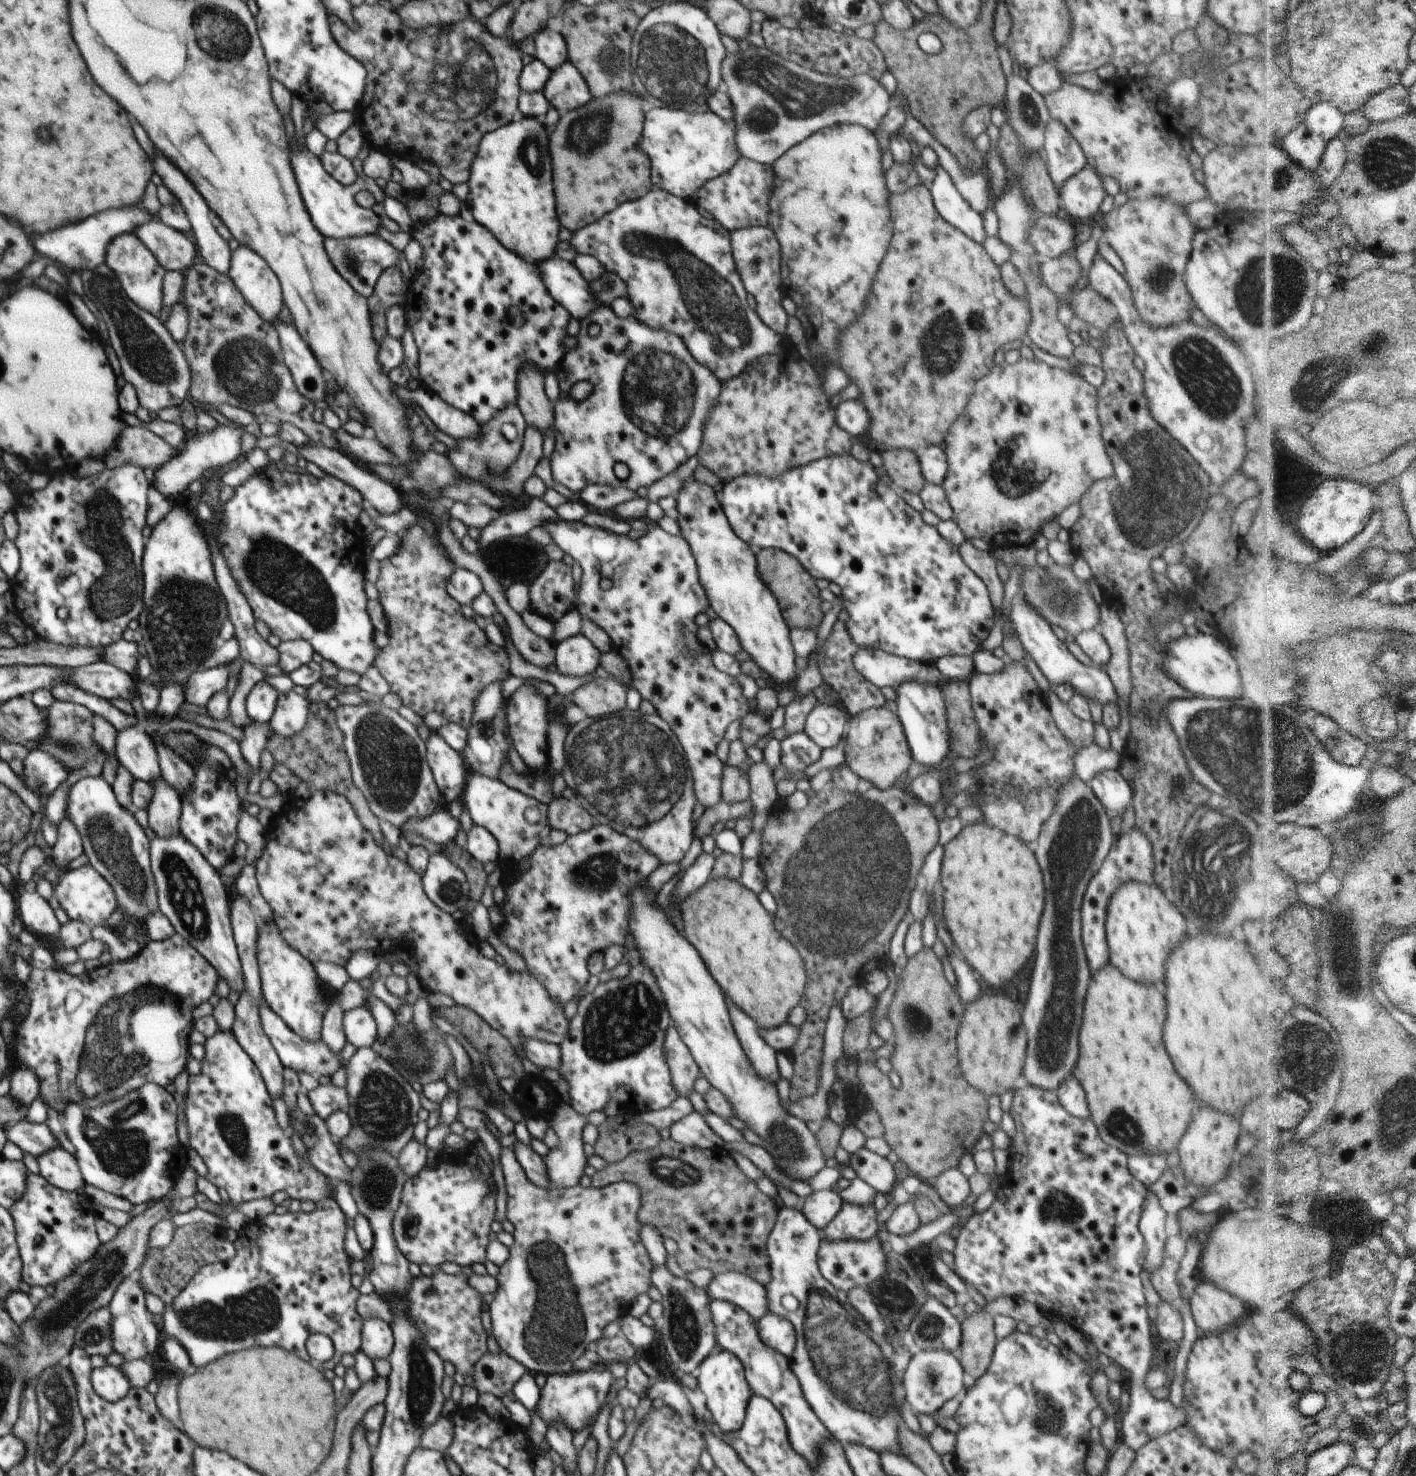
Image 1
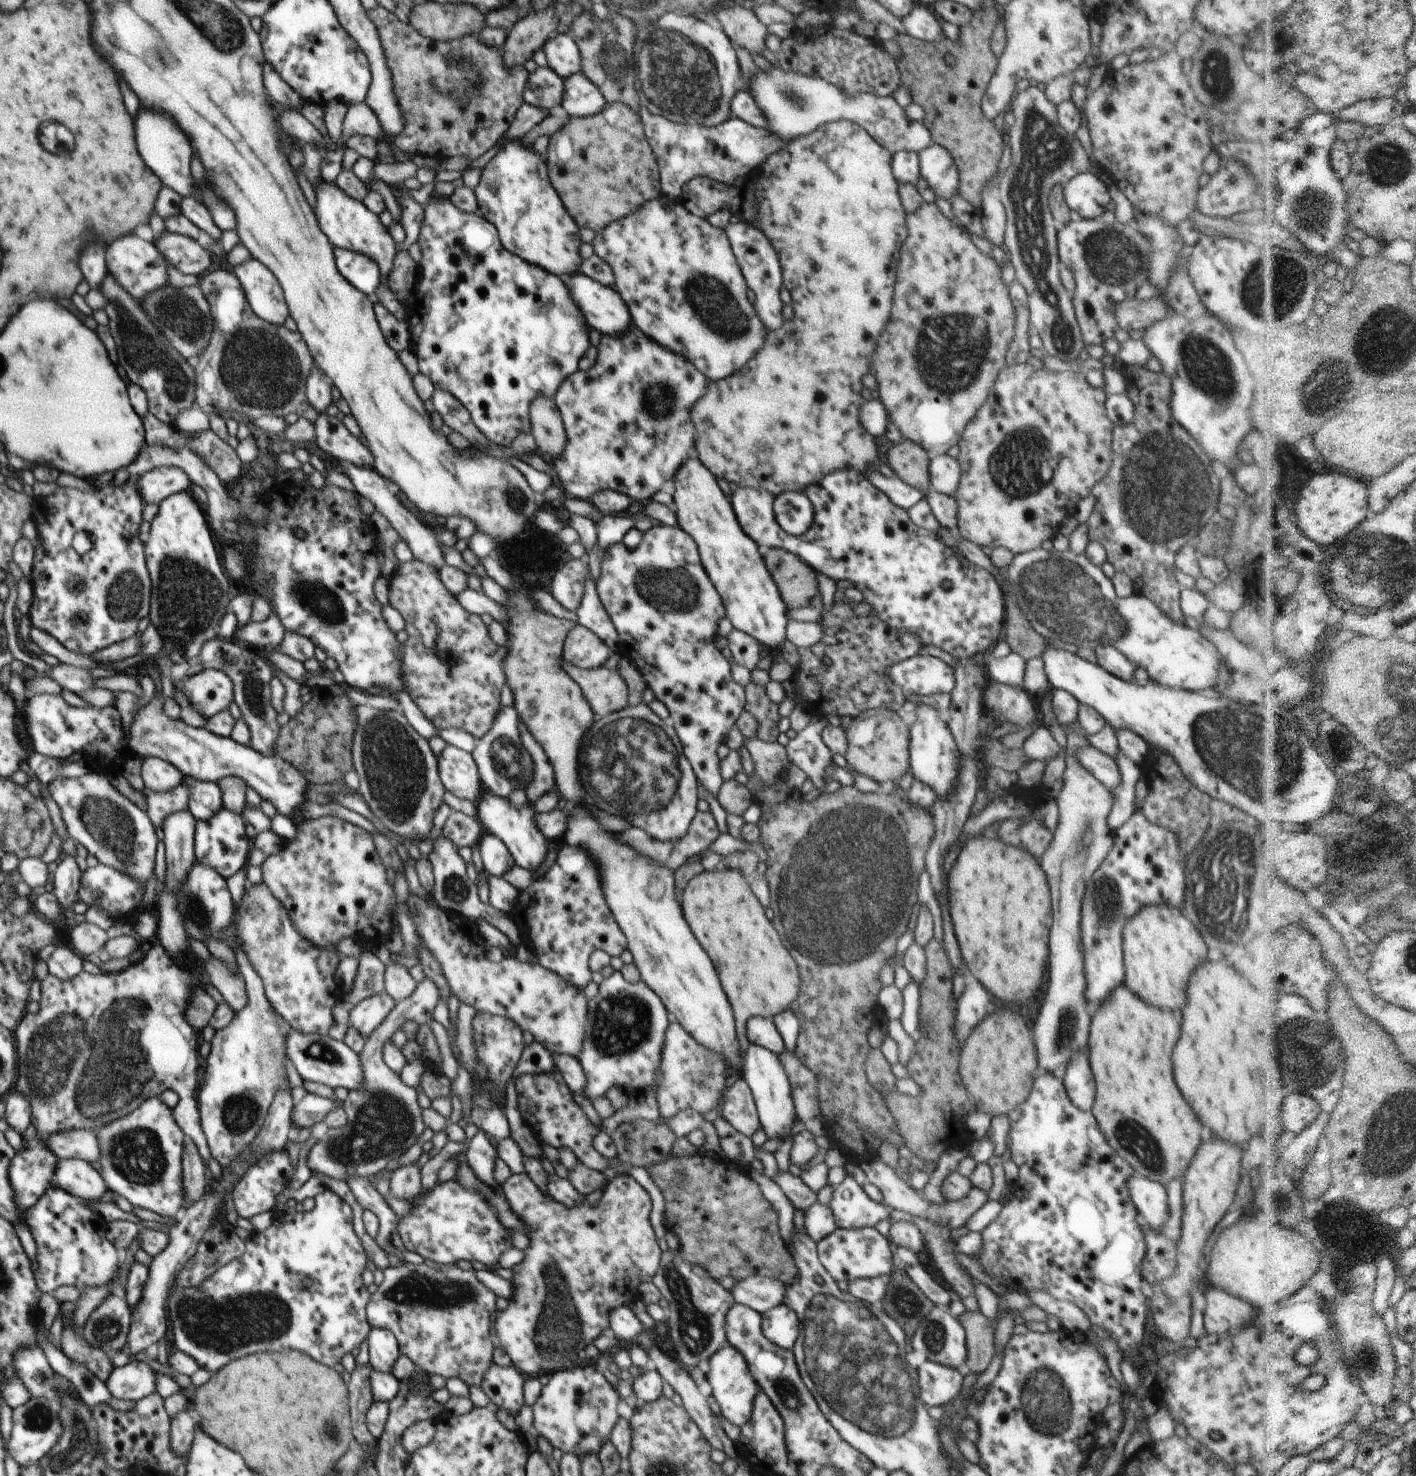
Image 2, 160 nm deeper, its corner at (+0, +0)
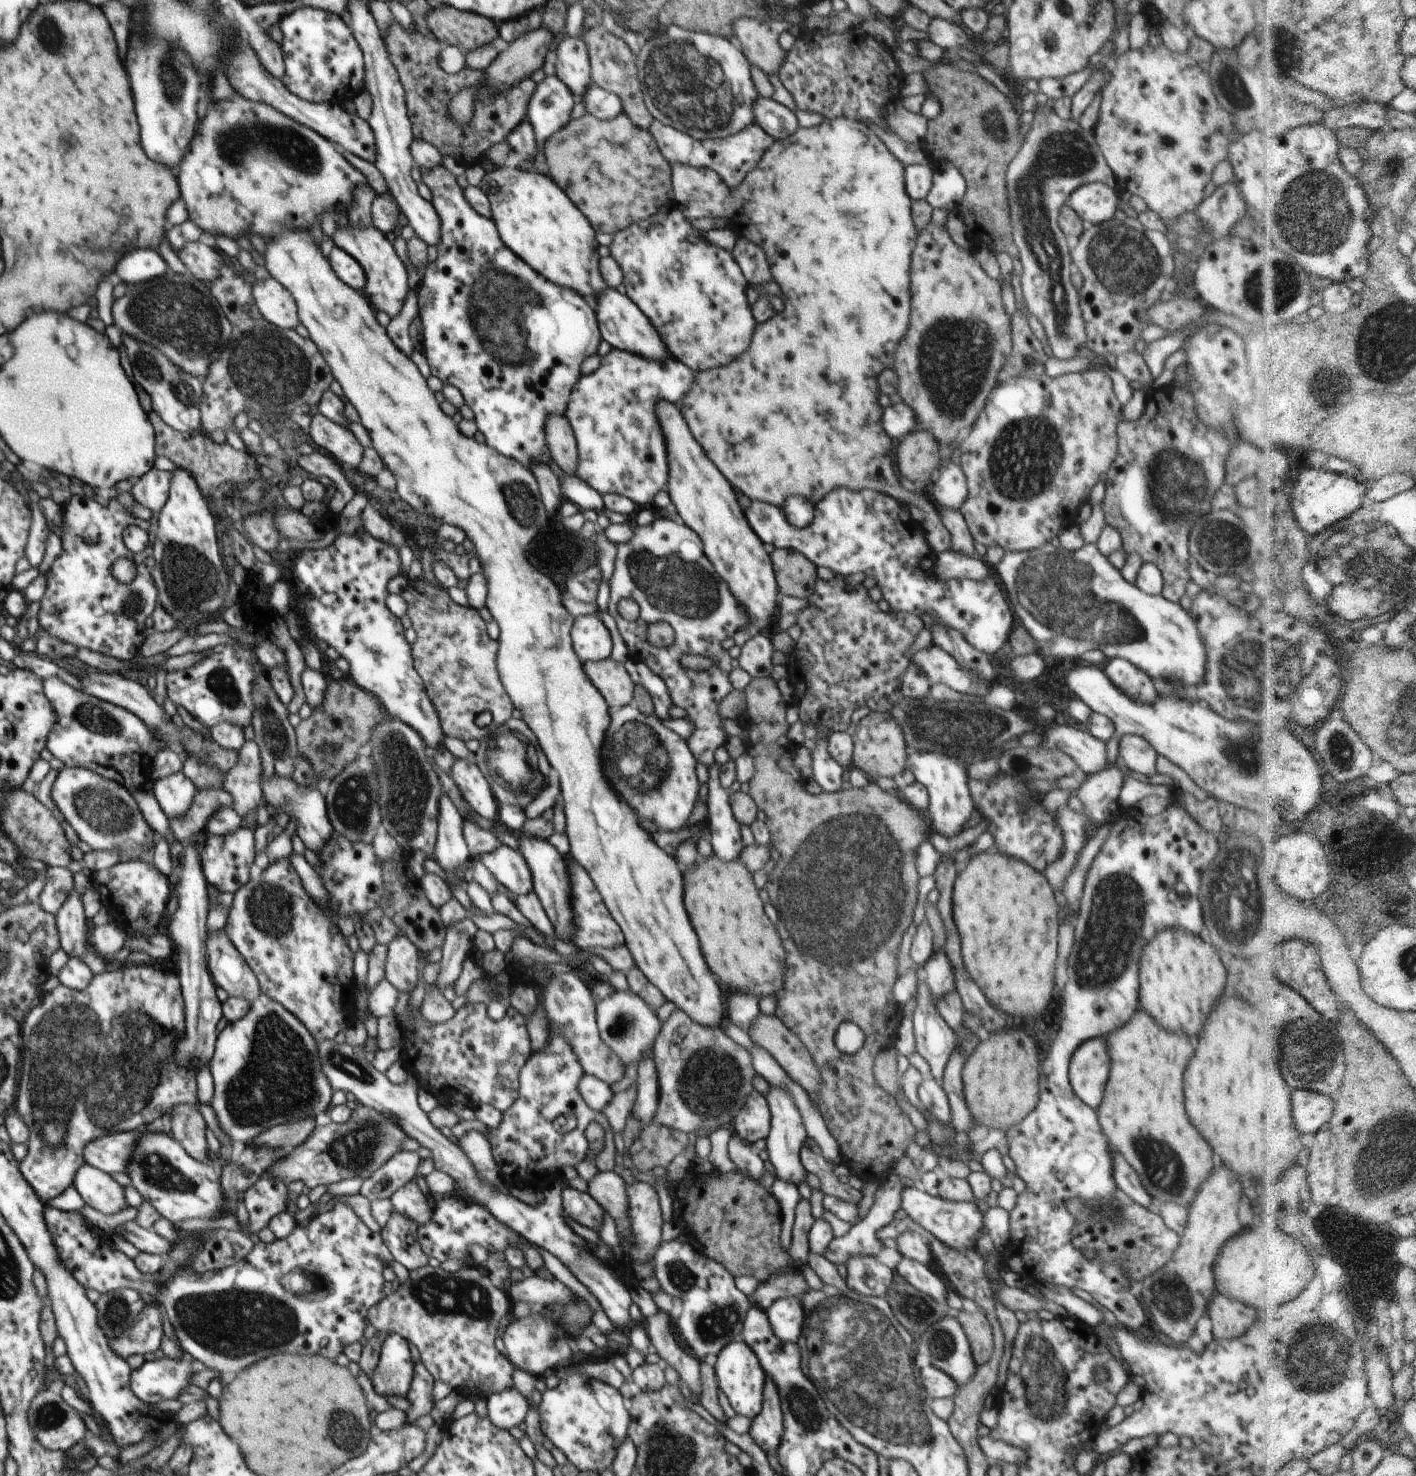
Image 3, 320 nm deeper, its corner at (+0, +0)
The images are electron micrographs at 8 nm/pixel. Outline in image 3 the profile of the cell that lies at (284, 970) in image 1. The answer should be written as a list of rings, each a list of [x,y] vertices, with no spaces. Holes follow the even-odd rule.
[[[290,857],[272,860],[269,865],[257,876],[254,875],[245,885],[242,885],[234,894],[233,904],[229,908],[228,920],[224,930],[227,932],[231,943],[238,949],[248,966],[254,971],[262,993],[278,1001],[286,1010],[289,1010],[309,1031],[320,1041],[334,1041],[339,1032],[345,1032],[353,1024],[356,1015],[356,988],[353,985],[351,969],[354,962],[354,953],[348,947],[347,938],[341,933],[339,926],[315,903],[315,900],[306,892],[300,875],[291,863]]]

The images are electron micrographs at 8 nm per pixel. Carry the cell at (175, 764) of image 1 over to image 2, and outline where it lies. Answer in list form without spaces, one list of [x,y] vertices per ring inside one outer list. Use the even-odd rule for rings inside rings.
[[[185,778],[183,779],[183,784],[186,785],[191,790],[191,795],[189,796],[189,811],[194,815],[197,821],[210,820],[211,817],[215,816],[215,813],[223,808],[222,793],[220,787],[217,783],[212,781],[197,781],[193,784],[185,783]]]

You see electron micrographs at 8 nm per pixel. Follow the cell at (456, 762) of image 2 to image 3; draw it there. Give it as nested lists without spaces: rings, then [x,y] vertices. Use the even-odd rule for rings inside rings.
[[[458,759],[449,774],[471,809],[494,823],[499,804],[479,767],[470,760]]]

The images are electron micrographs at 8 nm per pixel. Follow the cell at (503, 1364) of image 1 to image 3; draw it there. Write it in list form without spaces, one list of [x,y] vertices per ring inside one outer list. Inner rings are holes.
[[[514,1388],[487,1397],[487,1417],[501,1429],[510,1430],[524,1422],[529,1407],[527,1398]]]

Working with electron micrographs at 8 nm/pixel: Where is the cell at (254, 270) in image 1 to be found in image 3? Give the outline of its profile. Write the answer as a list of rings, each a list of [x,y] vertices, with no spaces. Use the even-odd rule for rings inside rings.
[[[257,280],[253,285],[253,297],[269,323],[283,329],[295,329],[301,323],[294,297],[277,280]]]

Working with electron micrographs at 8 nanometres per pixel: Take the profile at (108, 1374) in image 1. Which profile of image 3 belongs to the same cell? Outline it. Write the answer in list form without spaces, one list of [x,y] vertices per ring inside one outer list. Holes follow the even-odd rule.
[[[188,1354],[180,1358],[164,1355],[163,1358],[146,1361],[130,1375],[131,1391],[149,1405],[162,1400],[174,1400],[184,1388],[190,1386],[192,1373],[200,1369],[196,1360]]]

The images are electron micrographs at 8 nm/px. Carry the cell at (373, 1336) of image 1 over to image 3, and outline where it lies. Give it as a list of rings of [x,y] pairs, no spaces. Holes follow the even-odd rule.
[[[396,1333],[383,1342],[378,1364],[371,1376],[375,1391],[388,1397],[406,1397],[414,1376],[408,1341]]]

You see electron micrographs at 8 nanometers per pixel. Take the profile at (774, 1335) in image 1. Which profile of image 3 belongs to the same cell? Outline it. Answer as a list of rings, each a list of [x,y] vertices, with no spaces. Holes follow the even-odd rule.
[[[787,1296],[774,1301],[766,1310],[773,1333],[784,1342],[797,1343],[803,1332],[805,1308],[799,1297]]]

